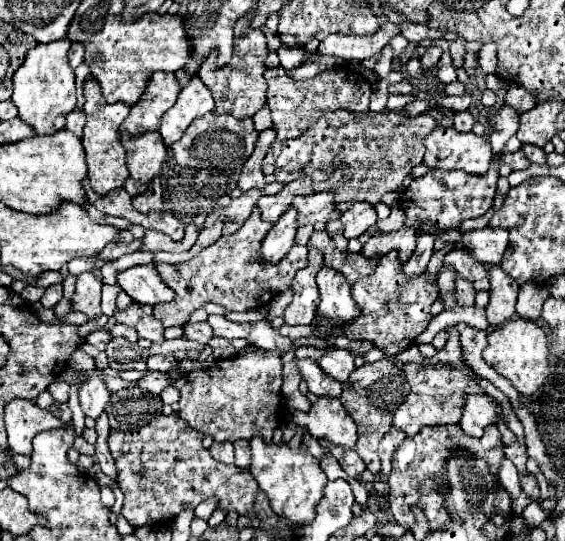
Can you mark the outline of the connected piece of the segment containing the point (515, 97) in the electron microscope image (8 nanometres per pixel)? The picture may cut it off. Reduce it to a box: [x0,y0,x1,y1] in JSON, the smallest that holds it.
[504,85,536,113]

